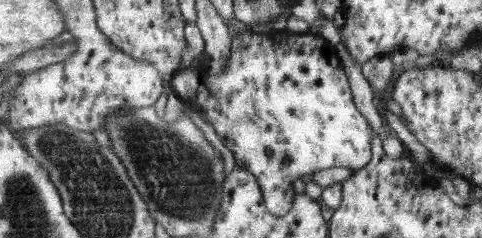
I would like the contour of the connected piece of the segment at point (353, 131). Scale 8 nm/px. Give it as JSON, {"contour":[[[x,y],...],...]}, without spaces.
{"contour":[[[246,30],[239,32],[233,39],[231,58],[227,68],[222,74],[223,75],[209,75],[207,64],[203,62],[203,64],[199,64],[199,67],[194,73],[183,74],[182,70],[175,73],[175,76],[171,80],[171,88],[186,102],[193,104],[196,110],[201,113],[202,119],[214,127],[223,145],[229,149],[229,151],[233,152],[236,167],[247,169],[249,173],[255,175],[257,181],[259,181],[259,185],[262,187],[266,205],[275,216],[287,216],[290,210],[294,208],[297,192],[294,189],[293,183],[302,179],[303,176],[313,176],[315,172],[321,172],[321,170],[334,167],[349,168],[357,172],[369,164],[370,157],[373,156],[373,152],[371,152],[371,142],[374,140],[374,128],[367,123],[367,119],[363,118],[363,112],[359,111],[359,108],[356,106],[354,91],[350,85],[350,78],[346,73],[342,58],[338,56],[336,47],[331,46],[319,33],[291,33],[287,30],[280,30],[278,32],[273,31],[260,35],[253,32],[250,33]]]}

